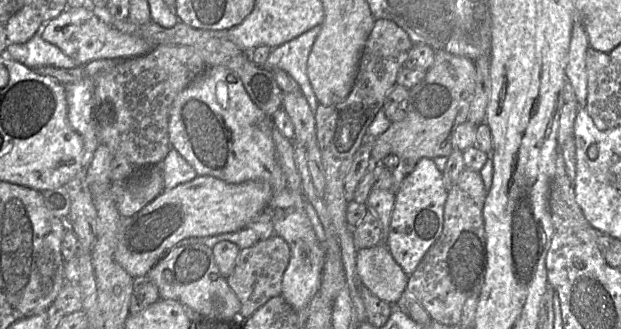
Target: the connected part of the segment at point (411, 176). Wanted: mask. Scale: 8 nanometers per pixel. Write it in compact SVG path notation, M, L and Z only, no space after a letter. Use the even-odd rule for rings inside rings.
M423 157L417 162L395 193L395 205L385 245L393 259L408 276L415 271L441 234L447 195L442 172L438 170L433 159L428 157Z

